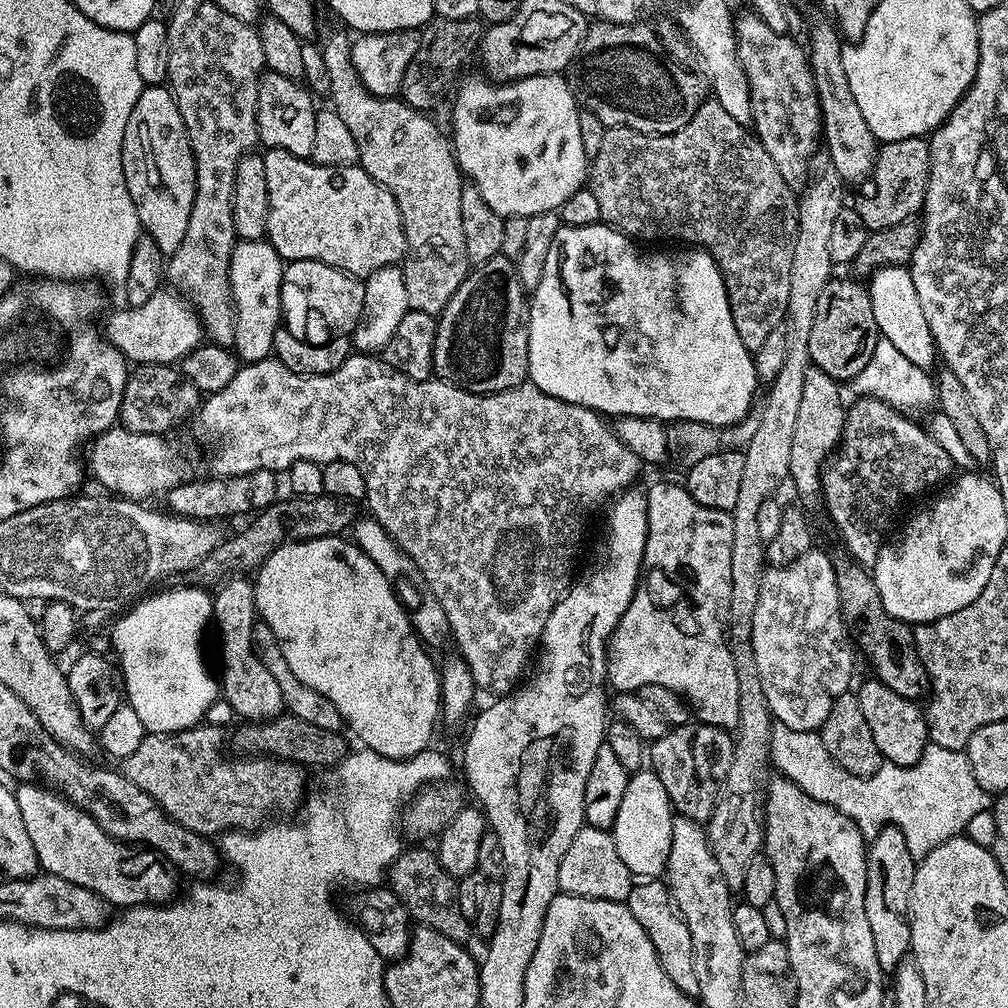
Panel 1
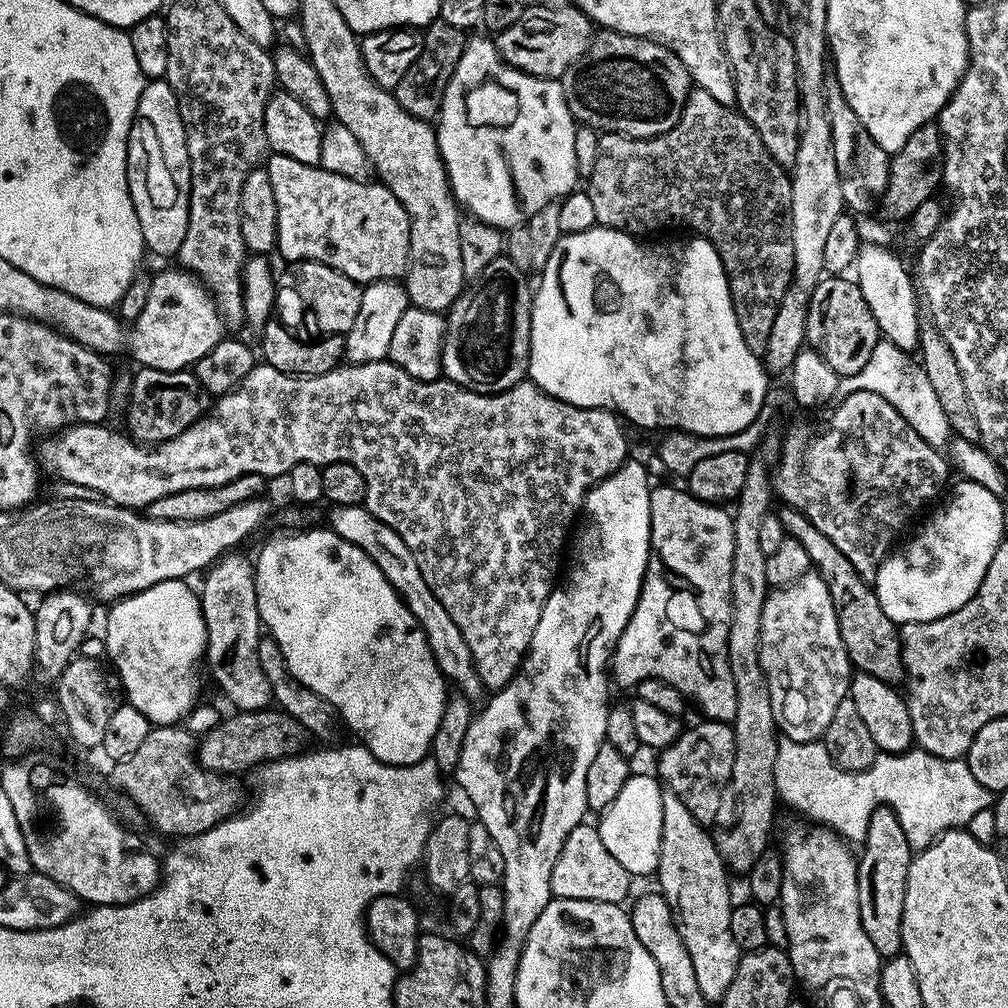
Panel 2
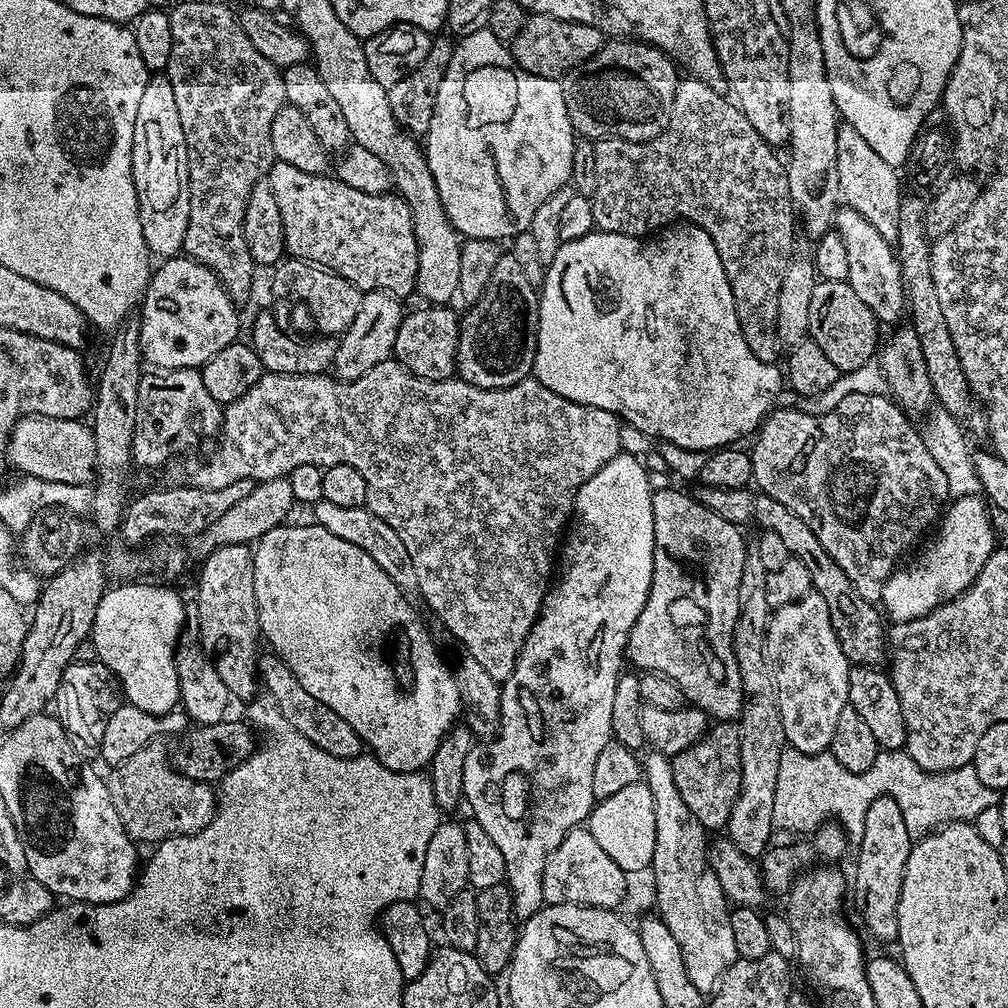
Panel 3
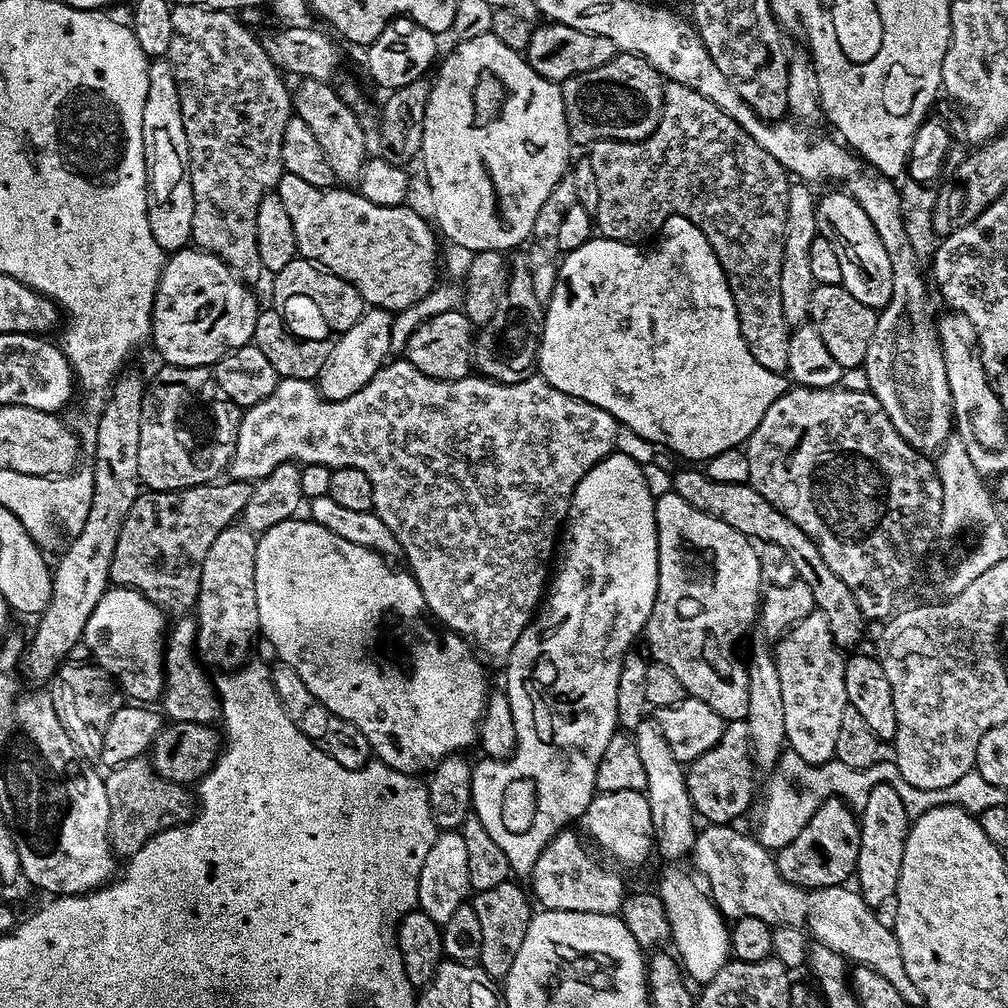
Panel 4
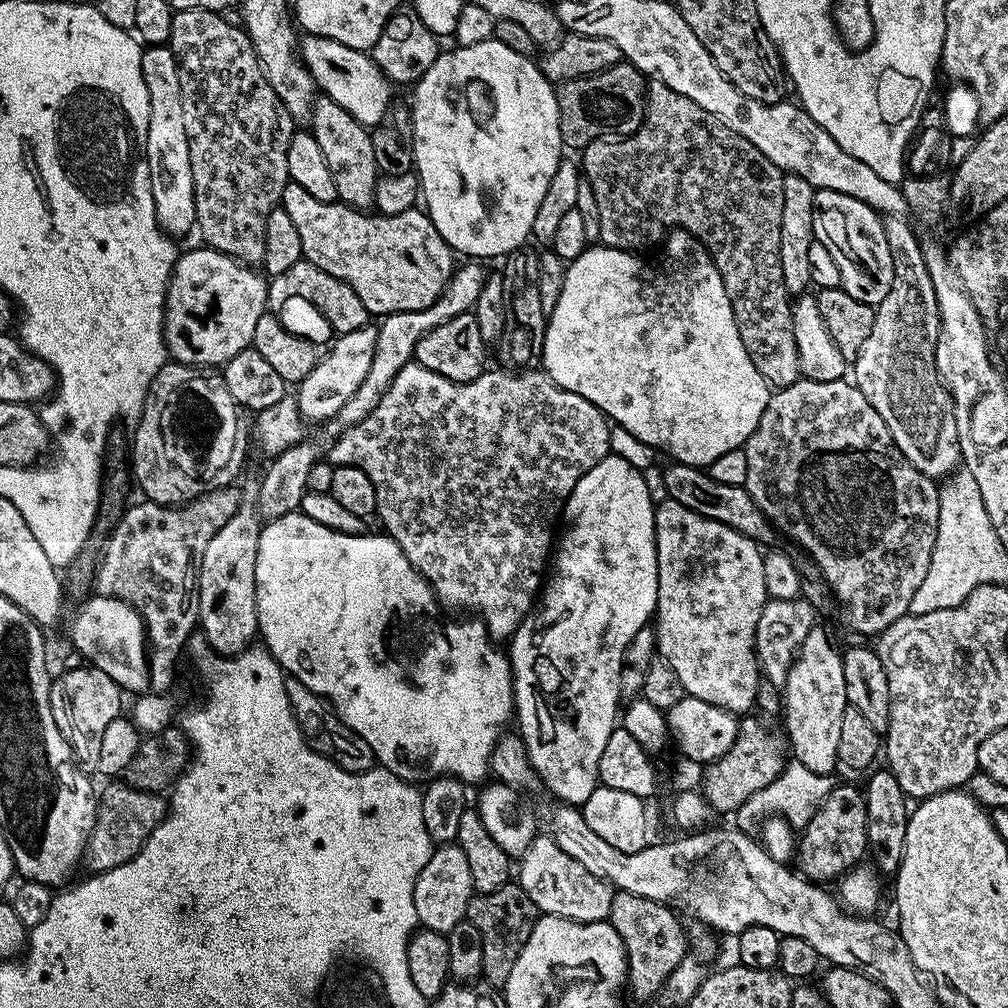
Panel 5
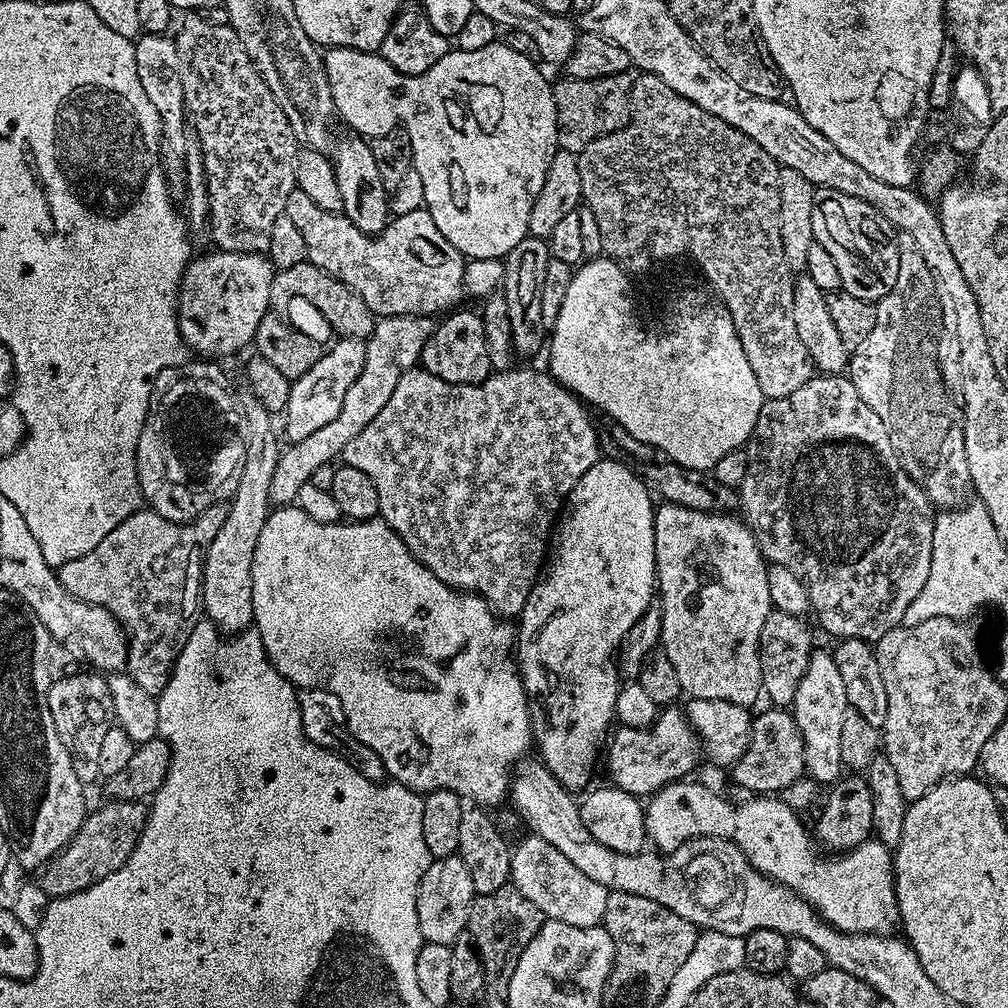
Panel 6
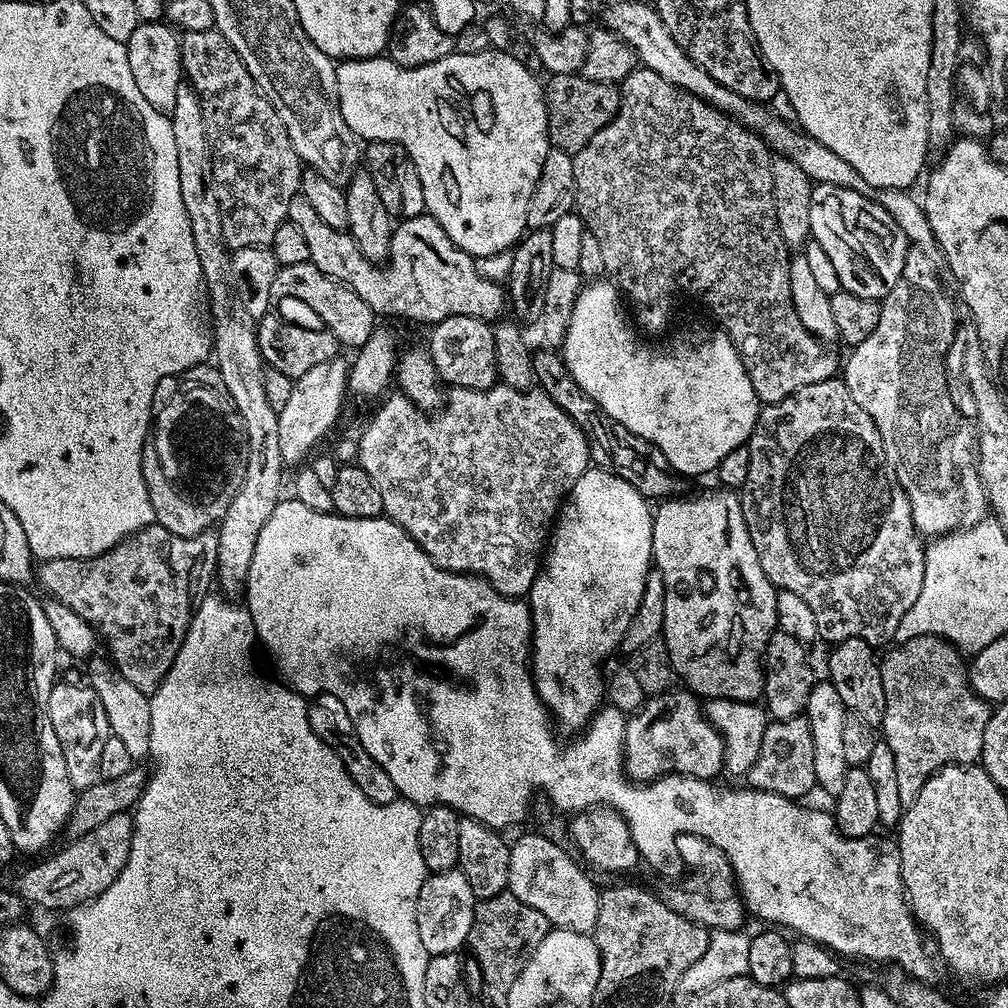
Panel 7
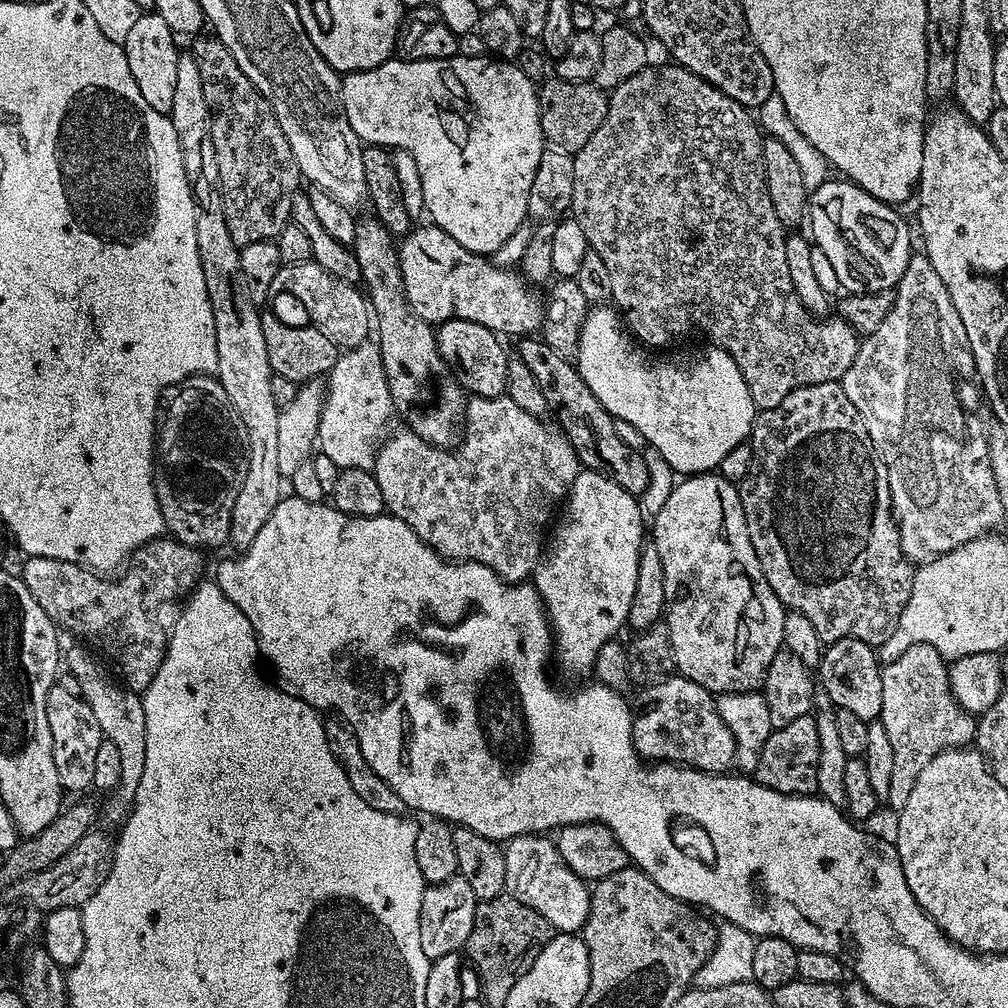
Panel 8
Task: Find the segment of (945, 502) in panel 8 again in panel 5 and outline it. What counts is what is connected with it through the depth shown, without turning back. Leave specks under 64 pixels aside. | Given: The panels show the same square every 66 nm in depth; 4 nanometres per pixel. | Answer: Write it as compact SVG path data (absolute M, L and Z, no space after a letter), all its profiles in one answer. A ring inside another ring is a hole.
M885 215L883 222L894 261L894 283L890 294L875 305L873 330L850 372L853 377L856 375L854 383L866 402L882 414L882 422L886 422L900 453L919 472L939 481L950 477L961 459L954 402L936 365L940 315L934 282L930 282L930 270L926 270L922 259L921 237L916 236L913 223L905 215Z

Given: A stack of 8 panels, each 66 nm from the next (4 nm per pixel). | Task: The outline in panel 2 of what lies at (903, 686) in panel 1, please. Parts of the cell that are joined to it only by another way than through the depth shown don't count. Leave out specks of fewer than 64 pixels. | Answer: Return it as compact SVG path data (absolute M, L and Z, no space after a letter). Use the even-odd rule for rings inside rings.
M781 507L778 515L785 533L791 539L802 542L810 562L819 572L822 582L826 582L826 590L830 590L830 598L834 602L834 614L838 618L838 630L842 634L842 642L848 651L853 669L870 674L882 682L896 686L905 679L904 663L900 653L900 633L898 626L886 614L882 614L882 606L878 606L875 587L863 578L850 566L846 554L818 530L810 522L810 518L802 515L798 509Z

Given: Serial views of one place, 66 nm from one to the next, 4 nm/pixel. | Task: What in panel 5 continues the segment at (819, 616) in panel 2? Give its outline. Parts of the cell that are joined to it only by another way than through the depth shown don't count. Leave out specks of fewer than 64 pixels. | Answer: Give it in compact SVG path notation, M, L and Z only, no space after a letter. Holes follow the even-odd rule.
M817 626L806 634L802 646L796 651L796 660L790 666L790 674L782 689L783 731L786 733L790 752L795 763L806 766L806 770L814 770L814 774L832 776L838 768L838 738L842 735L842 714L849 708L846 698L846 678L842 678L841 653L836 652L832 640Z

